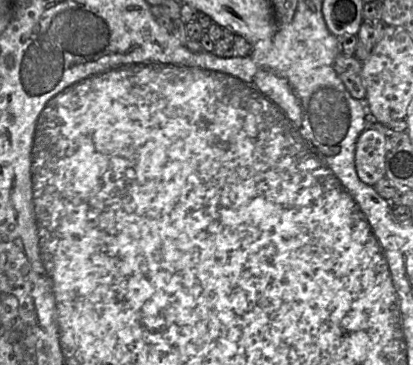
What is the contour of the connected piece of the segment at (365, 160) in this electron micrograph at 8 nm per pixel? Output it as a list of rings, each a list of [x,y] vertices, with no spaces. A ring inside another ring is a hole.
[[[368,126],[358,137],[355,148],[355,167],[359,179],[374,186],[385,177],[385,144],[387,136]]]

